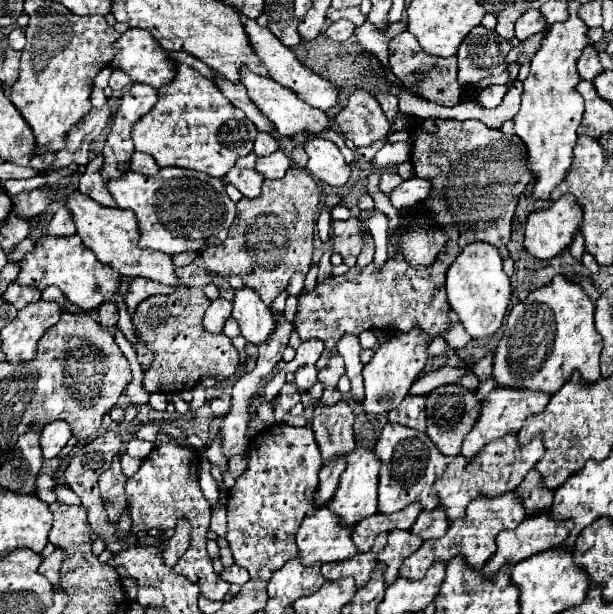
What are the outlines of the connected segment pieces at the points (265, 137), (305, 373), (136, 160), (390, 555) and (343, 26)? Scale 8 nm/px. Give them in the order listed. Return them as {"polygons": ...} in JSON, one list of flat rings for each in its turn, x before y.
{"polygons":[[[257,133,257,139,255,139,255,153,257,155,269,155,277,149,279,149,277,139,271,133]],[[303,365,295,371,295,385,301,391,309,391,315,381,317,381,317,369,313,365]],[[133,153,131,163,129,163,131,171,135,173,143,173,143,175,157,175,159,165,153,161,153,157,145,157,145,153]],[[395,529,393,533,389,533,385,549,379,551,379,555,377,555,377,559,387,565,385,567,385,585,391,585,397,579,403,559,407,555,411,555,413,551,417,551,421,547,421,543,423,543,421,535,415,535,407,529]],[[333,21,327,31,325,31,325,37,331,39,331,41,347,41,351,35,353,35,353,29,355,25,351,21]]]}

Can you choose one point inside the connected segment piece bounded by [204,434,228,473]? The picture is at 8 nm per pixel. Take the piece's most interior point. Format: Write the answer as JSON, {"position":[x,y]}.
{"position":[214,453]}

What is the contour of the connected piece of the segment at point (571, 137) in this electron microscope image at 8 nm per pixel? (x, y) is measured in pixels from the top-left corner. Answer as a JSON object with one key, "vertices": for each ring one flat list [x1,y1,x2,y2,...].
{"vertices":[[569,3,569,19,549,25,539,51,531,61,529,77,523,81,523,101,519,113,513,117,515,133,523,139,529,151,529,169,535,173,537,183,533,195,549,199,551,191,563,181,573,161,573,147,577,141,577,127,581,125,583,99,575,91,581,81,577,75,577,59,589,45,589,27,581,23,577,9,581,3]]}

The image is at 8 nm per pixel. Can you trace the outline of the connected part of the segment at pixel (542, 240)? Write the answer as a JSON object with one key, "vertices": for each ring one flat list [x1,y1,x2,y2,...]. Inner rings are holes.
{"vertices":[[563,195,549,209,529,213,525,223,525,249,537,259,551,259,571,245,573,235,579,231,579,225,581,225,581,207,577,205,573,195]]}

